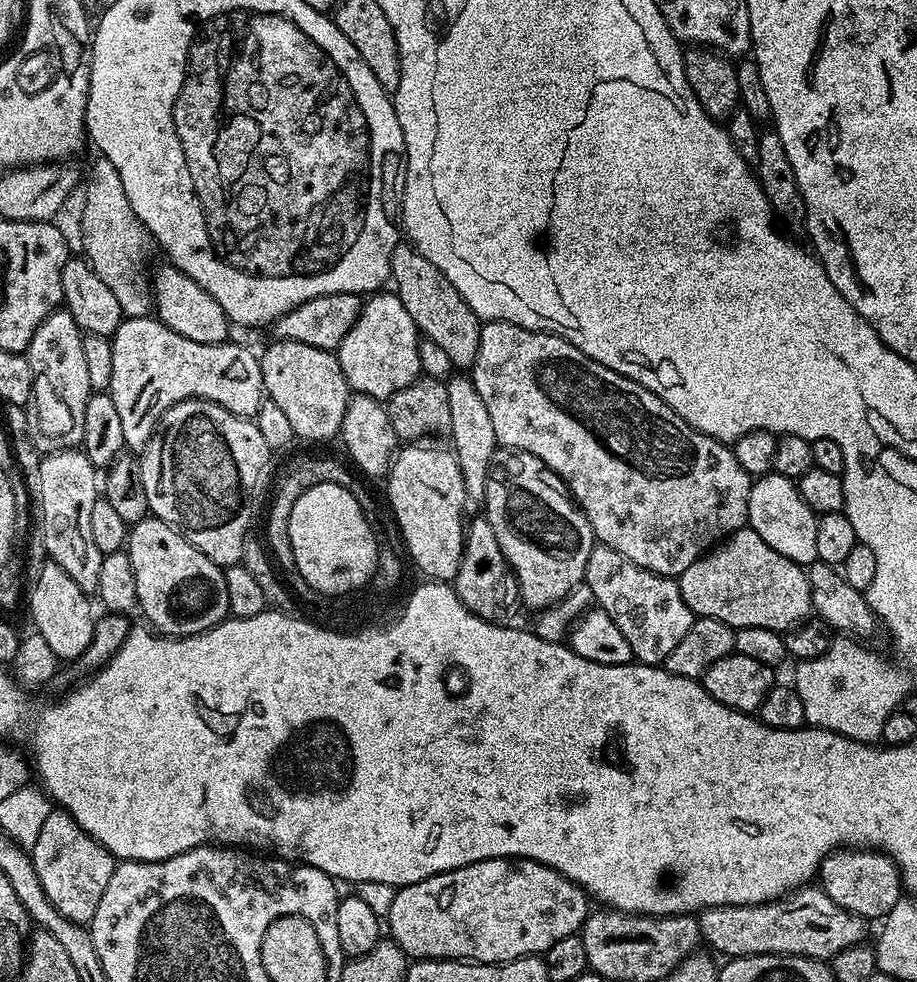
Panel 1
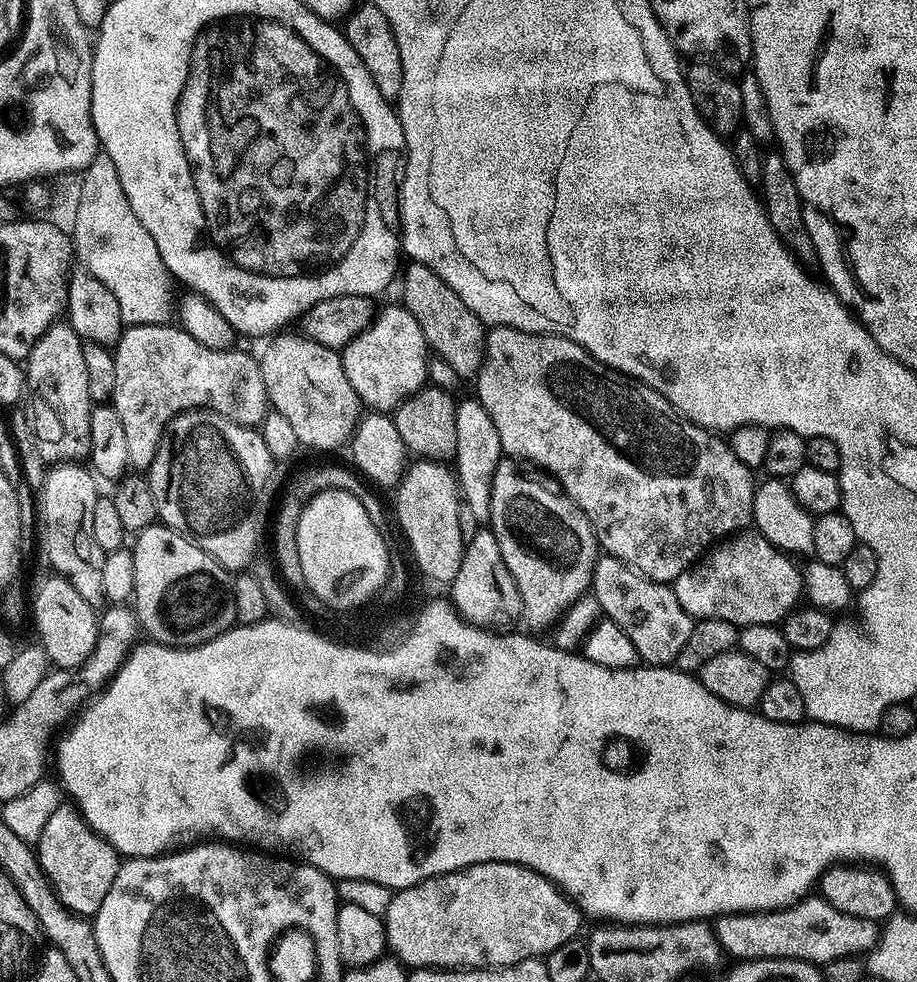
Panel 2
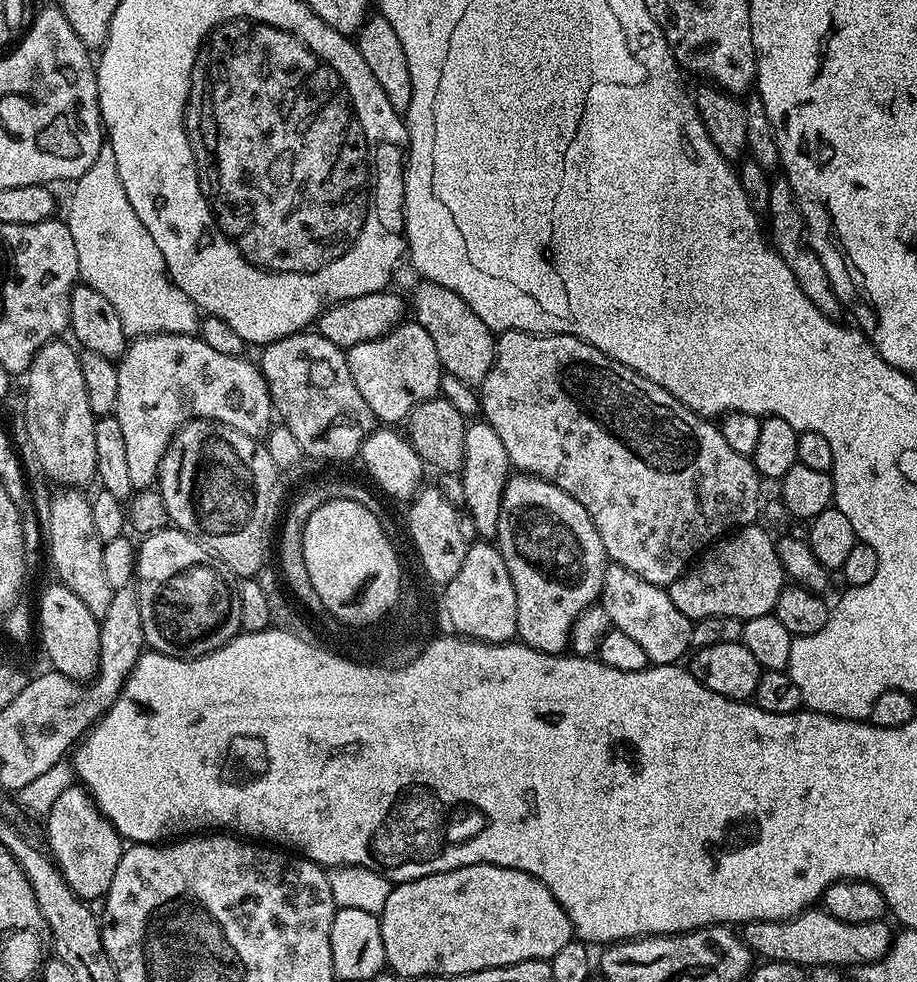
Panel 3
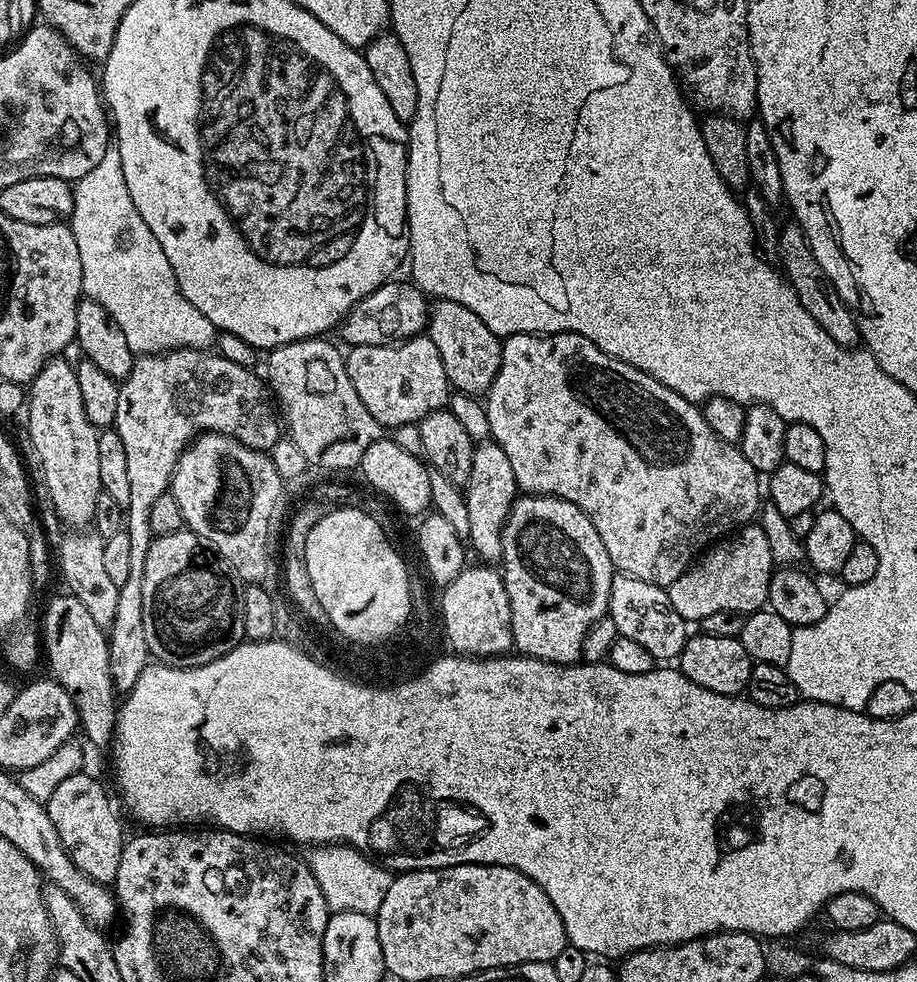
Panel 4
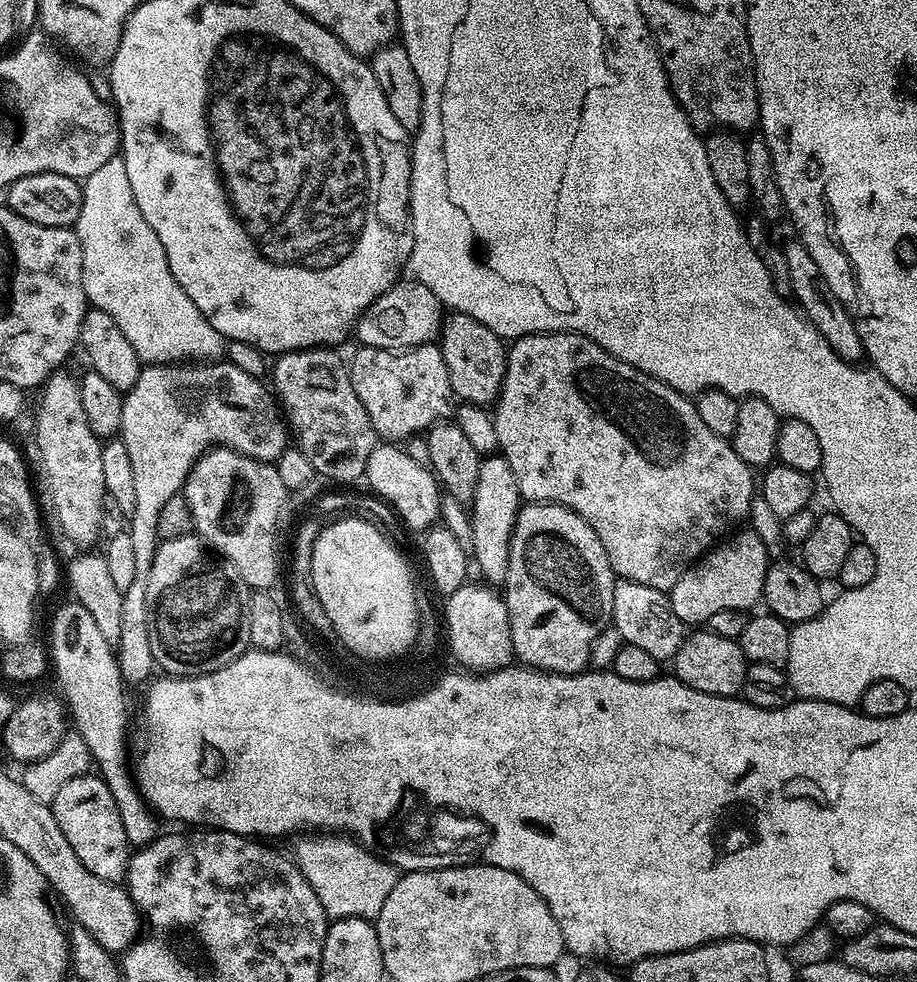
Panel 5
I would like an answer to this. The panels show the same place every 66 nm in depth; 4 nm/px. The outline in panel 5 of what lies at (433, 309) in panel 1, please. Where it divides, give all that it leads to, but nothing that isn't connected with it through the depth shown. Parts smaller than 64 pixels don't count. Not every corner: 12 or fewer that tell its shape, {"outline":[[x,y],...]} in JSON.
{"outline":[[452,312],[438,347],[453,397],[492,406],[505,341],[478,318]]}

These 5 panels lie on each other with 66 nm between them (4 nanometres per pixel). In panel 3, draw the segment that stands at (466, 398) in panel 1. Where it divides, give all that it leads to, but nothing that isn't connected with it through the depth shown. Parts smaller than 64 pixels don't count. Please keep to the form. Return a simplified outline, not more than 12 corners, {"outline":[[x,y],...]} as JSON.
{"outline":[[487,420],[466,427],[458,473],[468,516],[495,537],[510,465]]}

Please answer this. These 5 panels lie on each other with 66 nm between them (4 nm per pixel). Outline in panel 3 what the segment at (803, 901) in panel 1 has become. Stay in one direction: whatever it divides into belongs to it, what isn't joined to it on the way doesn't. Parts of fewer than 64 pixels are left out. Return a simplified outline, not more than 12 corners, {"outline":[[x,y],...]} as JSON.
{"outline":[[823,910],[743,925],[768,962],[873,964],[894,932]]}

